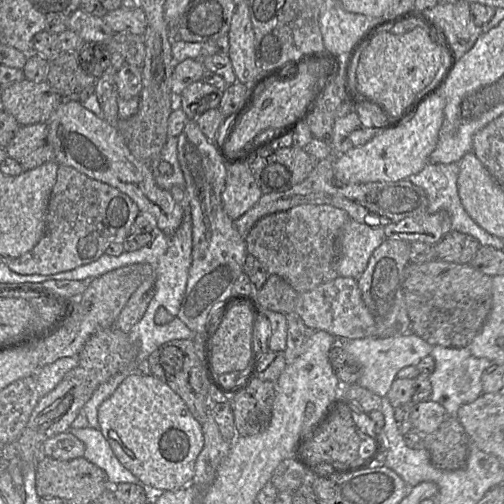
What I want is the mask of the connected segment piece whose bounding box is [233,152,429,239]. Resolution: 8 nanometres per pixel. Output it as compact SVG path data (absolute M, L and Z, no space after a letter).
M332 152L318 161L315 168L301 183L279 192L262 194L260 199L241 217L234 221L234 226L242 238L246 238L251 228L262 217L276 212L286 211L298 205L323 204L346 211L351 220L371 227L385 227L400 220L416 215L429 214L428 198L425 191L408 180L379 181L361 184L337 186L334 183L333 165L337 155Z

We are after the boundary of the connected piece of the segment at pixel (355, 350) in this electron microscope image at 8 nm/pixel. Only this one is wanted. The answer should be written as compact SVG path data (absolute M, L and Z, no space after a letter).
M414 333L388 338L337 339L335 346L343 348L360 366L357 384L382 397L387 393L396 379L399 370L414 365L430 355L433 346Z

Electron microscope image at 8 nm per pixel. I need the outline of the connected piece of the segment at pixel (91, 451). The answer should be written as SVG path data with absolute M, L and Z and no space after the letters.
M89 426L69 431L84 444L83 457L106 473L111 487L124 482L147 486L120 463L98 428Z

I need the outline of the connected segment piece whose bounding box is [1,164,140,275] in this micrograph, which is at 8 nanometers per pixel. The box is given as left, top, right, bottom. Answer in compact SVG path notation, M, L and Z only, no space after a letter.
M60 164L49 198L44 235L22 256L1 257L1 260L21 275L50 275L73 270L96 261L111 244L124 242L139 213L137 204L117 188Z

